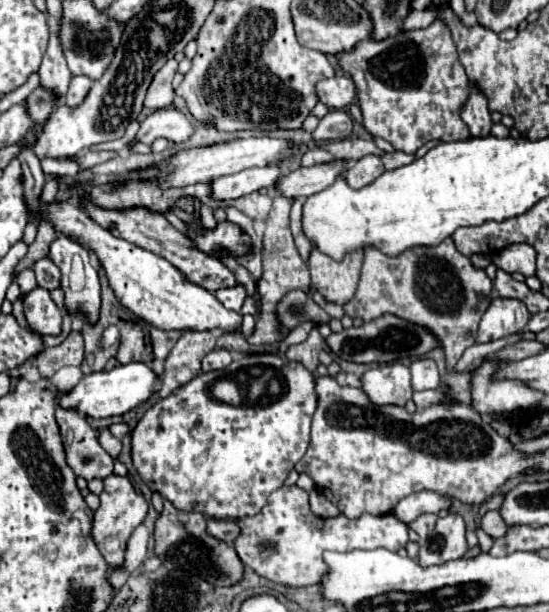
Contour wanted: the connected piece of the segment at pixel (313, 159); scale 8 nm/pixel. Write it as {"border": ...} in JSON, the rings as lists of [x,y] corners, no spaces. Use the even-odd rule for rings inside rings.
{"border":[[[317,147],[317,149],[311,149],[311,151],[303,153],[301,165],[319,165],[319,163],[329,163],[329,161],[333,161],[333,159],[335,159],[335,157],[333,157],[329,151]]]}

